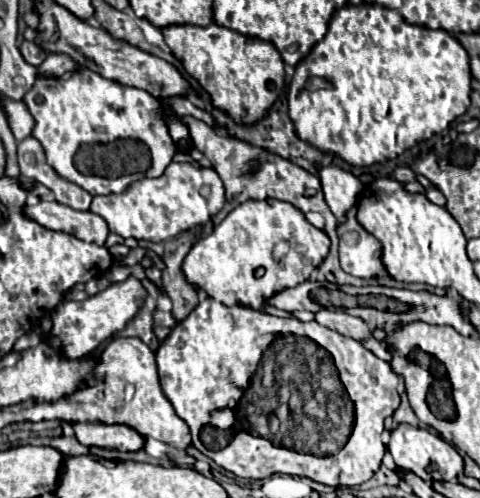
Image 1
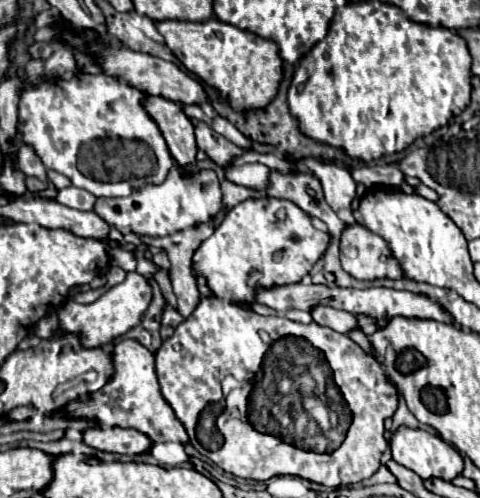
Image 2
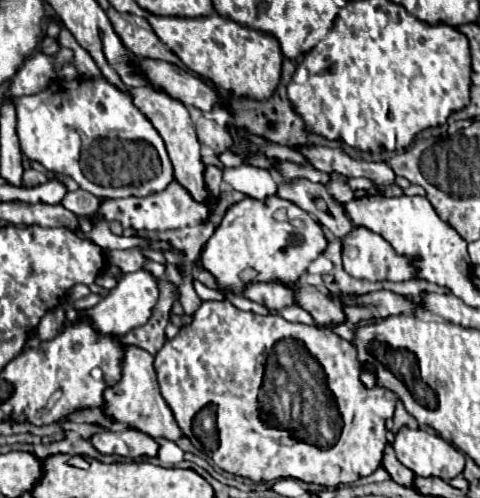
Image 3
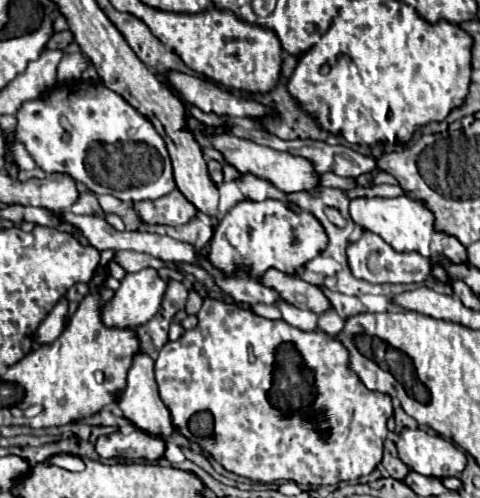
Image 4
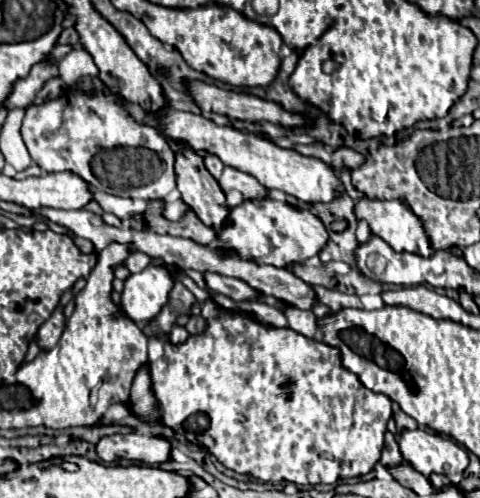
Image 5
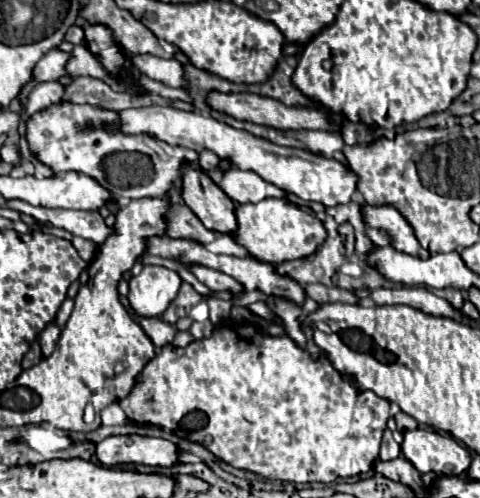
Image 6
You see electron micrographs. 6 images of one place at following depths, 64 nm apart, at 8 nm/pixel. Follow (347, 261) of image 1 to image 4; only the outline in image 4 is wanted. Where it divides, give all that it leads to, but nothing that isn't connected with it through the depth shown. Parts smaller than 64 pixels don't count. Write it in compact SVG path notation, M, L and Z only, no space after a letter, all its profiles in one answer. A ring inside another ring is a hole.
M368 230L362 232L362 238L360 238L360 240L348 244L346 256L348 256L350 272L352 272L356 278L362 278L362 280L372 282L372 284L384 284L384 282L410 284L410 282L424 282L424 280L430 280L430 260L426 260L426 258L420 256L418 252L400 254L400 252L396 252L390 244L386 244L378 234L368 232Z

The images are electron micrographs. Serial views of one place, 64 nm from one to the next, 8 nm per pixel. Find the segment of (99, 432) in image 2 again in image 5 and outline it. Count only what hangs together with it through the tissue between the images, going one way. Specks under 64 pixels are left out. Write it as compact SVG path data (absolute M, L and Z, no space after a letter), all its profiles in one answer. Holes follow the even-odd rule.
M138 432L112 434L112 436L104 436L96 444L96 454L104 462L130 460L130 462L144 462L152 466L168 460L170 444L160 436L144 436Z

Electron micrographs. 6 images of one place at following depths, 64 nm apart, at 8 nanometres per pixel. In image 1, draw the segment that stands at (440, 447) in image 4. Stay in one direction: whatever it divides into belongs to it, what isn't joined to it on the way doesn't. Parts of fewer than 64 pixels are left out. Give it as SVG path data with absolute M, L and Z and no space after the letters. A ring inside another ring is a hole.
M400 424L398 428L392 430L390 442L386 444L386 448L392 454L398 468L416 474L422 480L434 480L436 476L440 476L440 480L444 480L444 482L454 482L458 478L458 474L464 470L462 456L458 454L458 450L452 444L444 442L438 434L432 434L428 430L414 428L408 424ZM428 464L436 464L436 470L428 472Z

